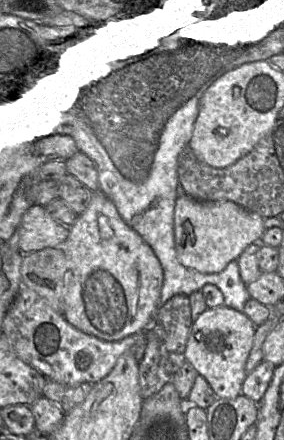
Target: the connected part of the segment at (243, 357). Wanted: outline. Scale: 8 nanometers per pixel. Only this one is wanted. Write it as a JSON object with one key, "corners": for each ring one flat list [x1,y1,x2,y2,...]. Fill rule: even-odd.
{"corners":[[225,305,208,308,194,321,187,339,185,359,204,377,216,398,233,399,242,394,245,366,253,346,255,325,242,312]]}

